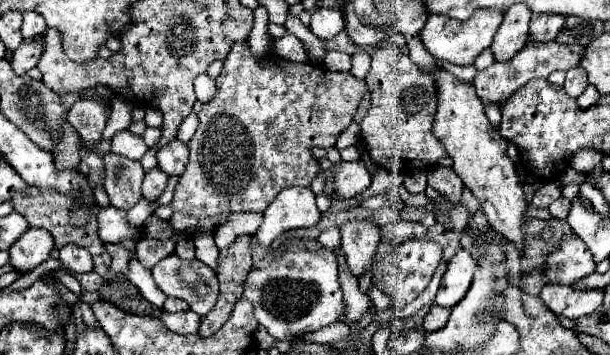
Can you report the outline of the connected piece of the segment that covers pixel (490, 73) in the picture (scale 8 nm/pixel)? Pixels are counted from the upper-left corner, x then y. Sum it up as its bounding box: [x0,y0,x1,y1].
[473,41,585,105]

